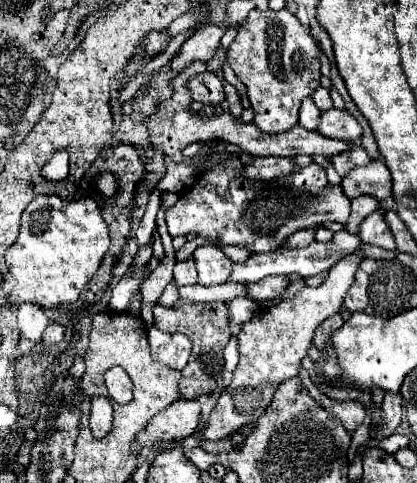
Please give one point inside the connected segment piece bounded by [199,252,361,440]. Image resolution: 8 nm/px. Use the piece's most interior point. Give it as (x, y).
(272, 344)

